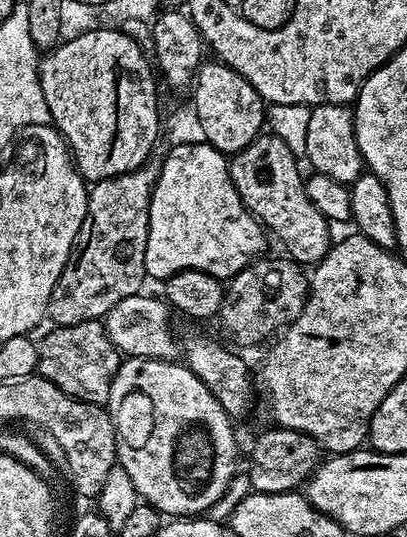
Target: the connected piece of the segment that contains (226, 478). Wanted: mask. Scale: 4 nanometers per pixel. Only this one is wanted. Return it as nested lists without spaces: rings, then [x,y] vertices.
[[[123,358],[118,364],[118,372],[110,386],[108,410],[110,420],[114,423],[116,453],[118,454],[117,466],[122,467],[124,473],[128,473],[128,481],[132,481],[134,494],[143,504],[150,504],[166,517],[198,517],[203,513],[209,512],[210,507],[220,501],[236,474],[236,468],[234,468],[234,431],[230,428],[232,420],[229,415],[224,413],[220,401],[216,401],[216,397],[212,397],[212,393],[208,393],[206,386],[190,372],[189,367],[181,362],[167,361],[165,359]]]

